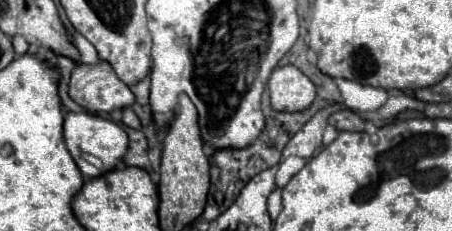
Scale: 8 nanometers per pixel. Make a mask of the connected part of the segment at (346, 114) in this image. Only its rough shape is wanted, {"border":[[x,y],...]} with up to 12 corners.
{"border":[[341,109],[329,117],[337,131],[363,131],[357,113]]}

